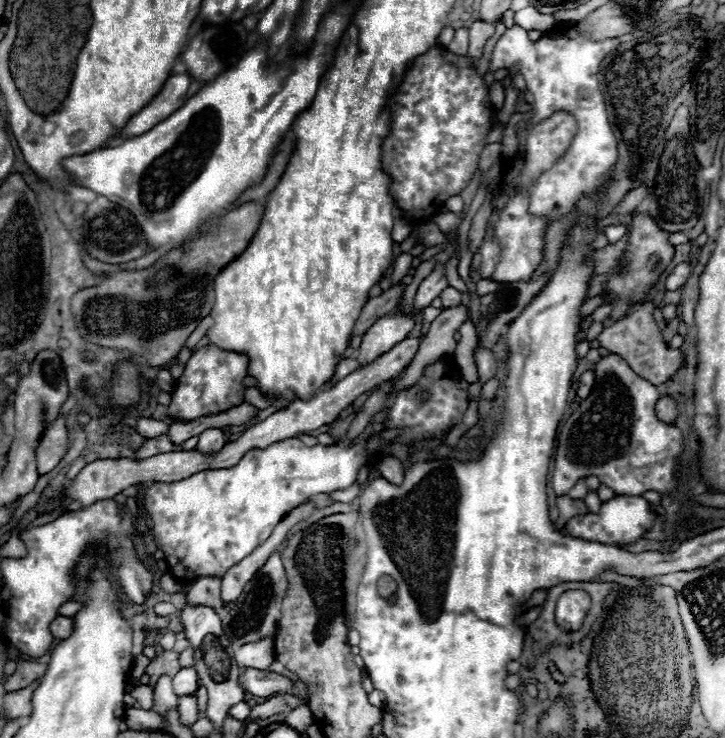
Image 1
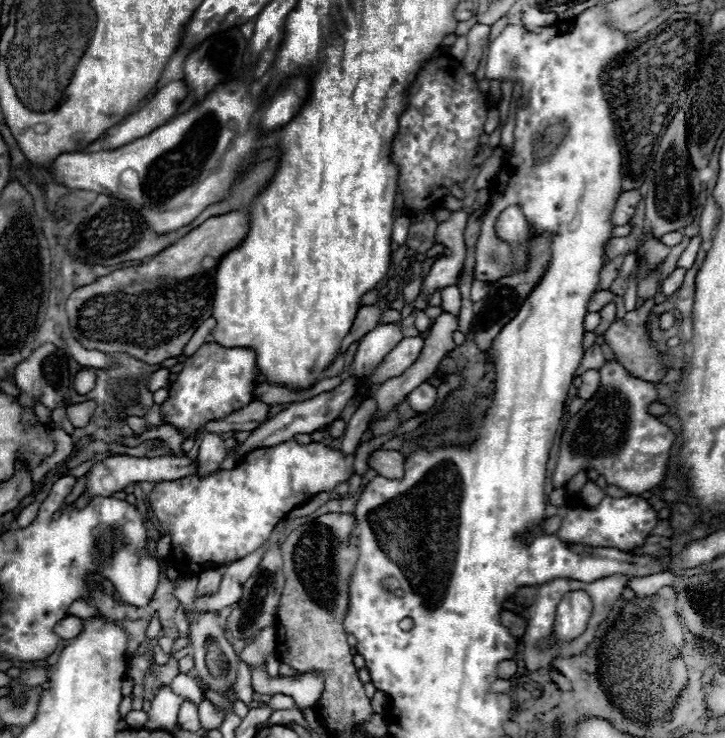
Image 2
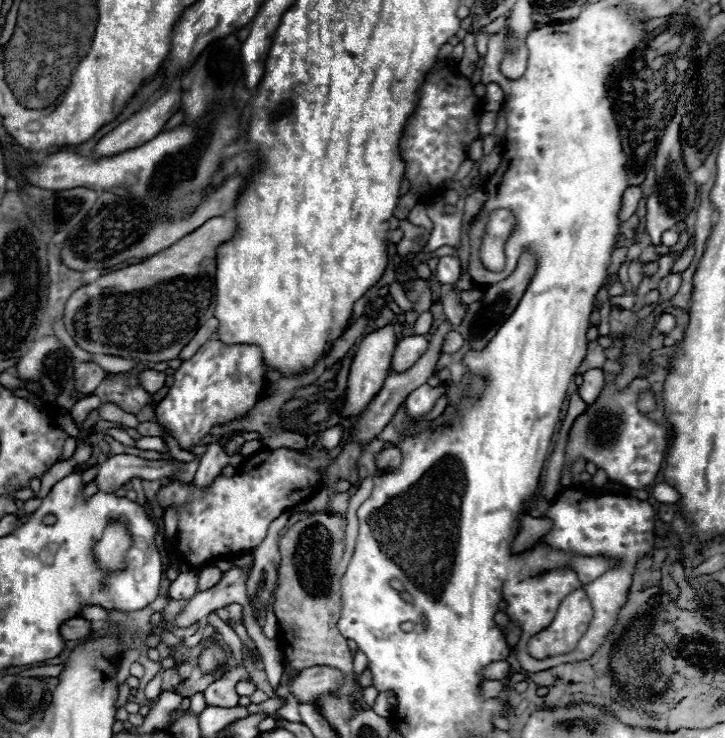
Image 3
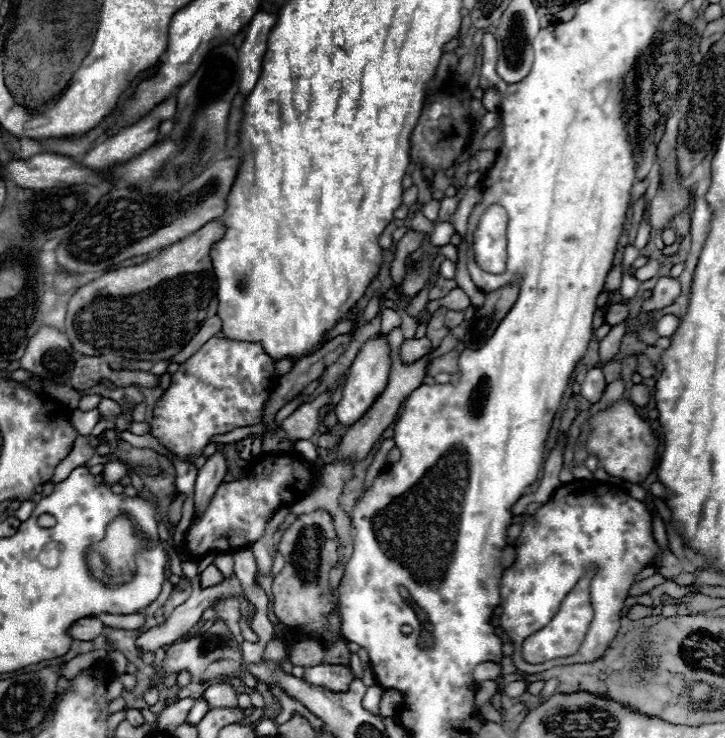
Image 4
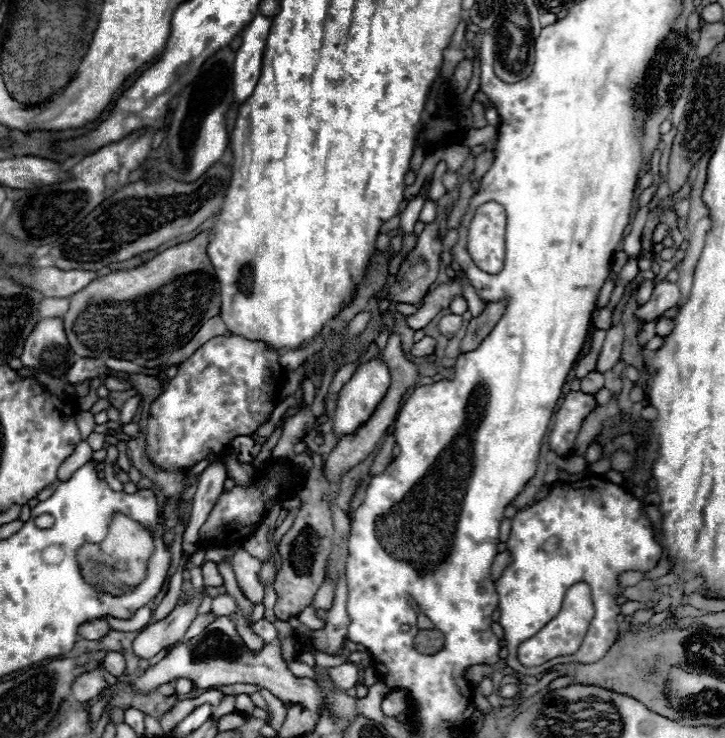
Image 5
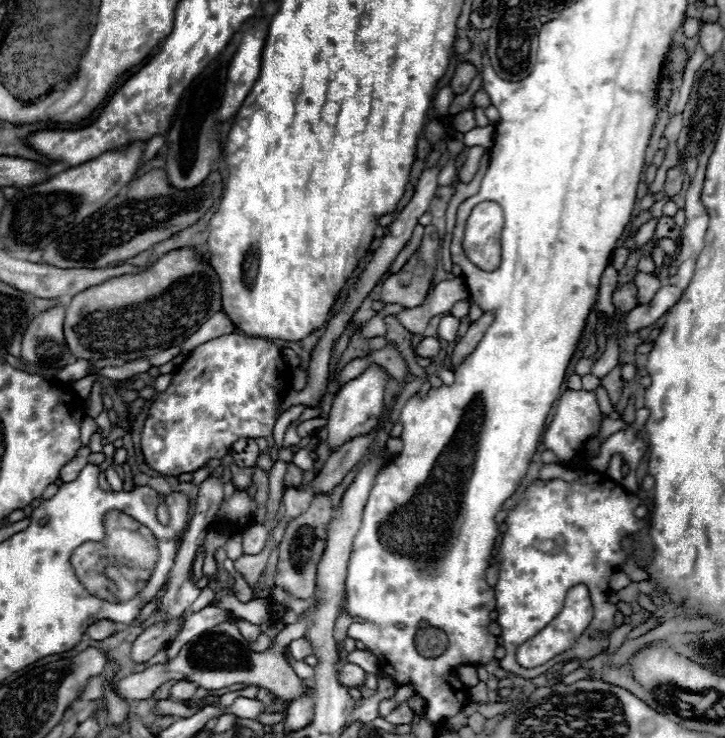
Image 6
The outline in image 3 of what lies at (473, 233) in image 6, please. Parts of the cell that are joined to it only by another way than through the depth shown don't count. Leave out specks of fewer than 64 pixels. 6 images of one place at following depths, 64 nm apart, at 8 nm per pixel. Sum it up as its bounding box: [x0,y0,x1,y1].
[480,208,514,272]

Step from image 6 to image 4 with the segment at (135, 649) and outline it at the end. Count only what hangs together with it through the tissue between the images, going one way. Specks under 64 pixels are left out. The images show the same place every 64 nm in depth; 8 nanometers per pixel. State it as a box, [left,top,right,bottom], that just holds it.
[136,576,244,654]

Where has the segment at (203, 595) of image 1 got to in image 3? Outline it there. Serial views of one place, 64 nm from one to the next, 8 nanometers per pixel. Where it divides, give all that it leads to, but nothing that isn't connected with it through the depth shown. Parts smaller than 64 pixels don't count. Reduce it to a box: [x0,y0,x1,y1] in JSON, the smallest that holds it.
[198,566,222,590]

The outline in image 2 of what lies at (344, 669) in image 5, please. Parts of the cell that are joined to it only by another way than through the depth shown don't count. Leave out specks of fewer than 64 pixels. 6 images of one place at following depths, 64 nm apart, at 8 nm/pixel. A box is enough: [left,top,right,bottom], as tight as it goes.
[252,672,324,710]

